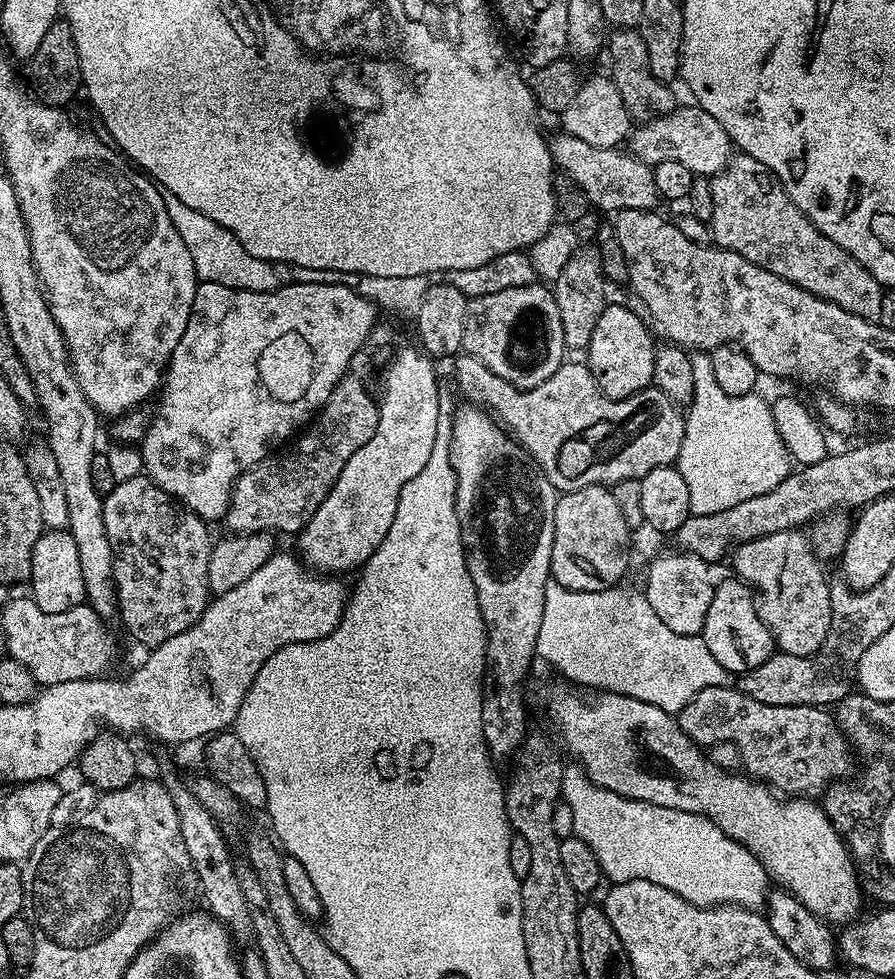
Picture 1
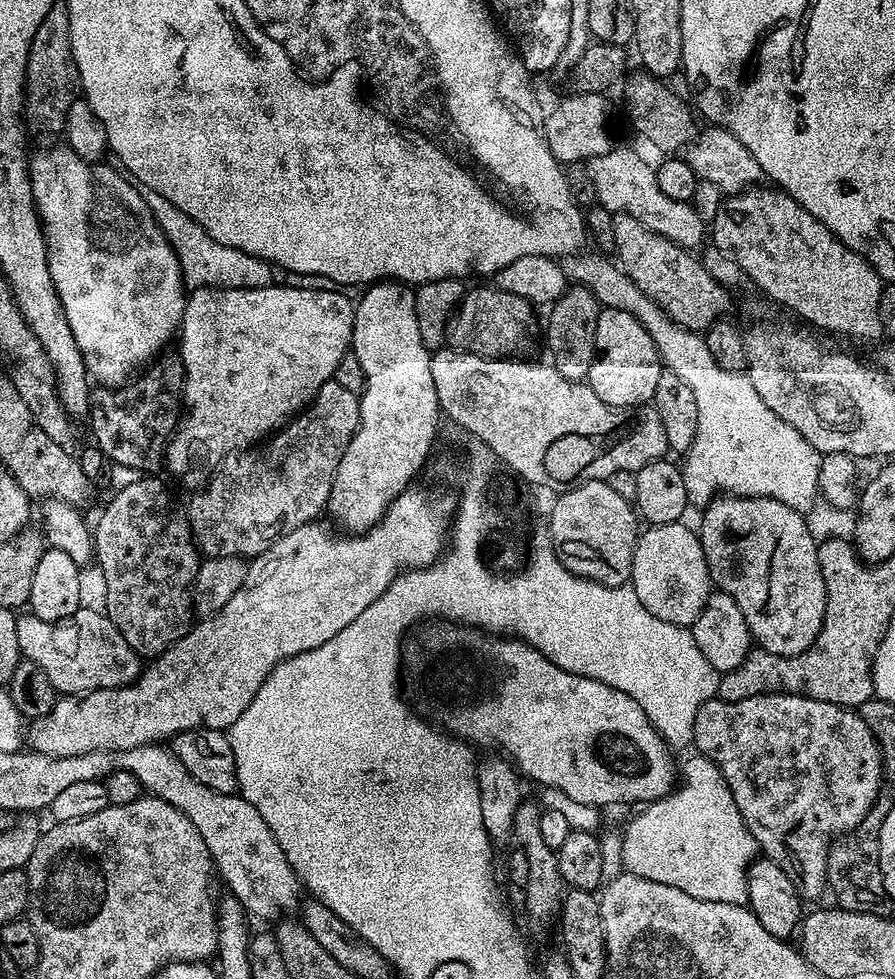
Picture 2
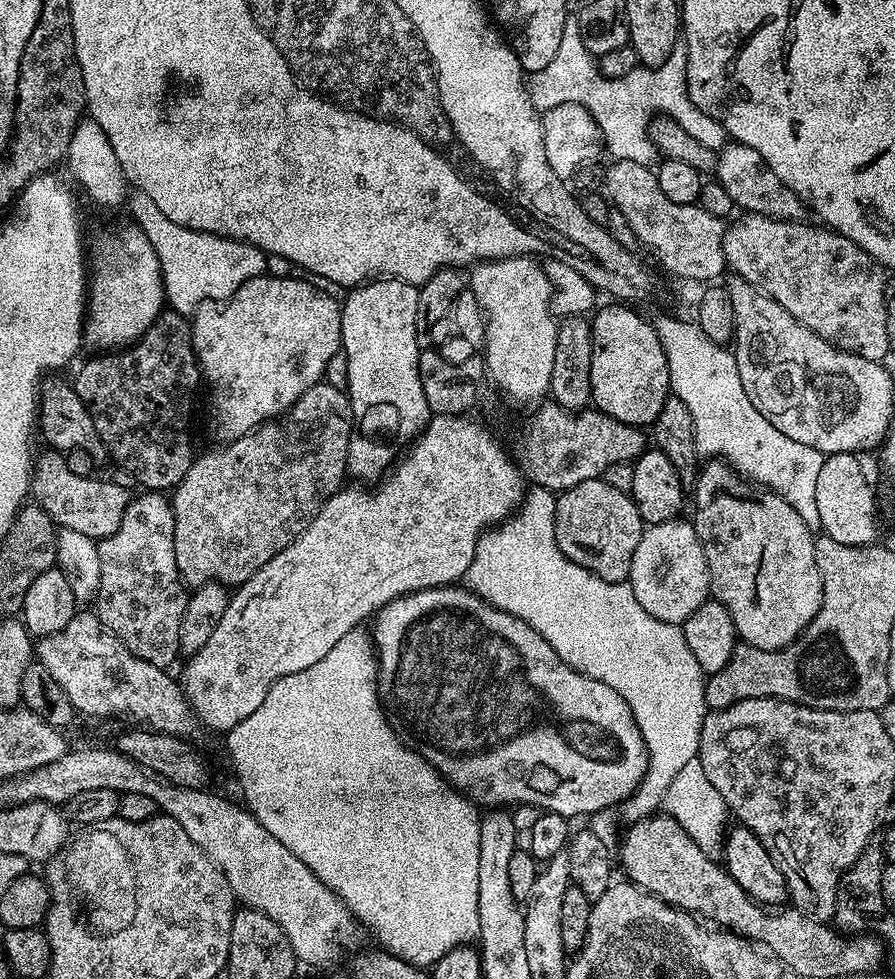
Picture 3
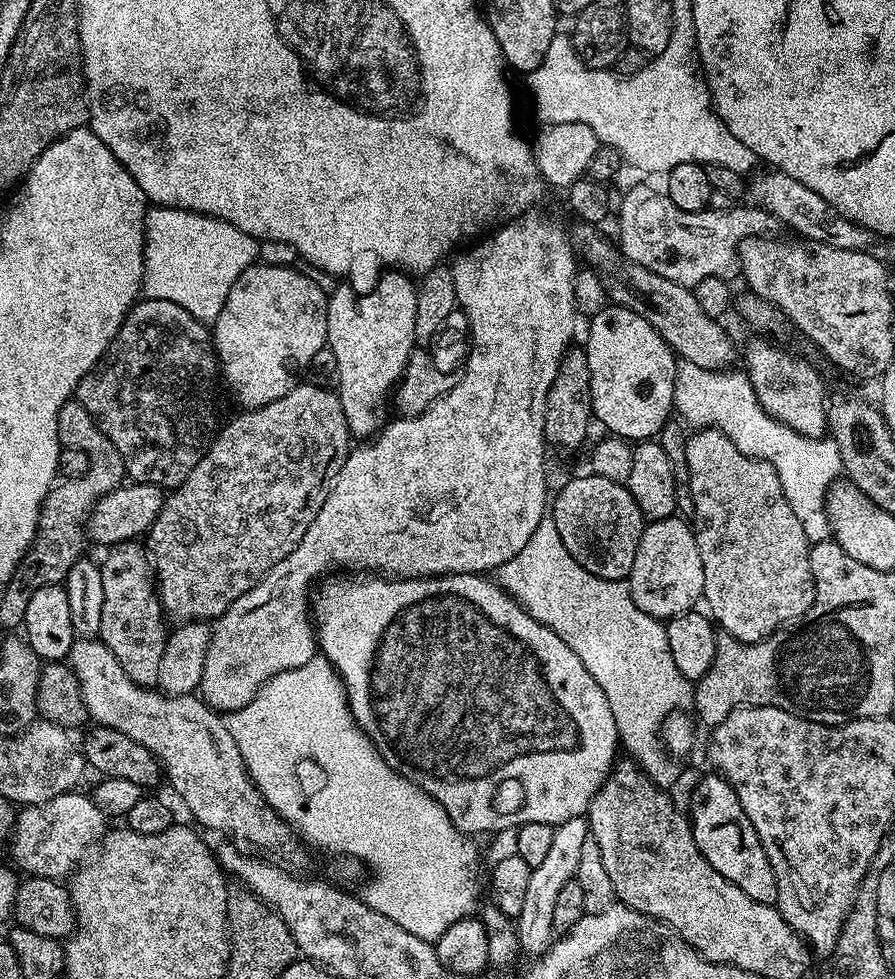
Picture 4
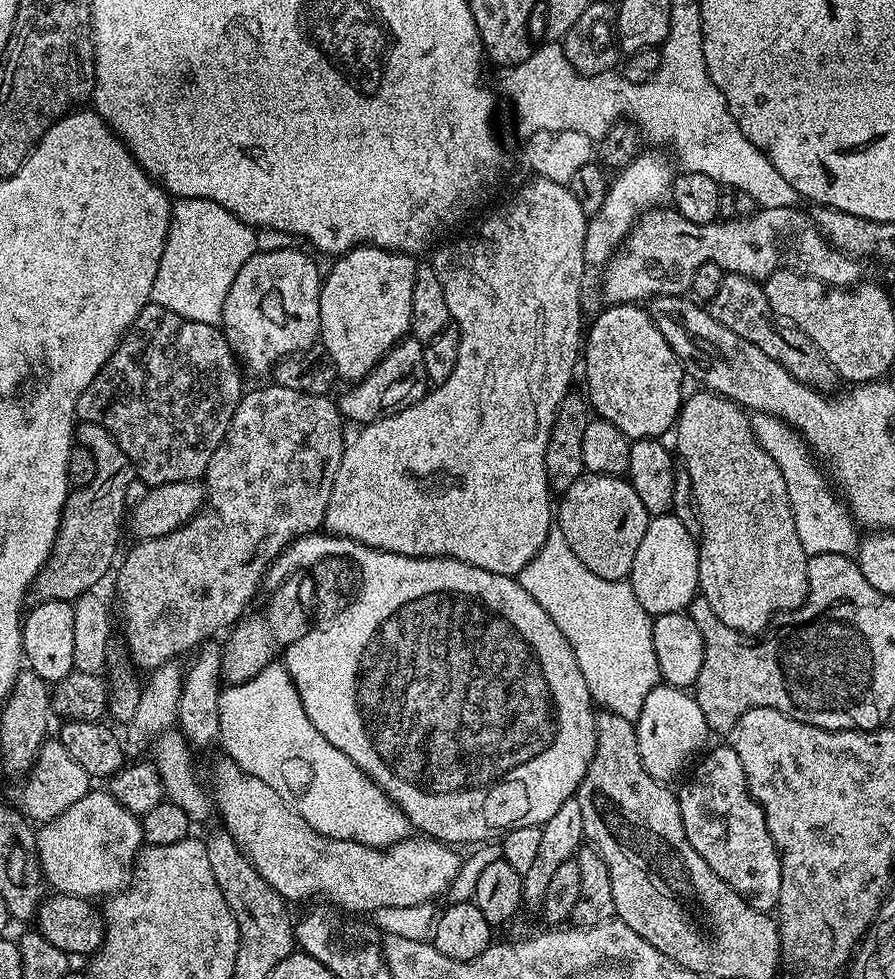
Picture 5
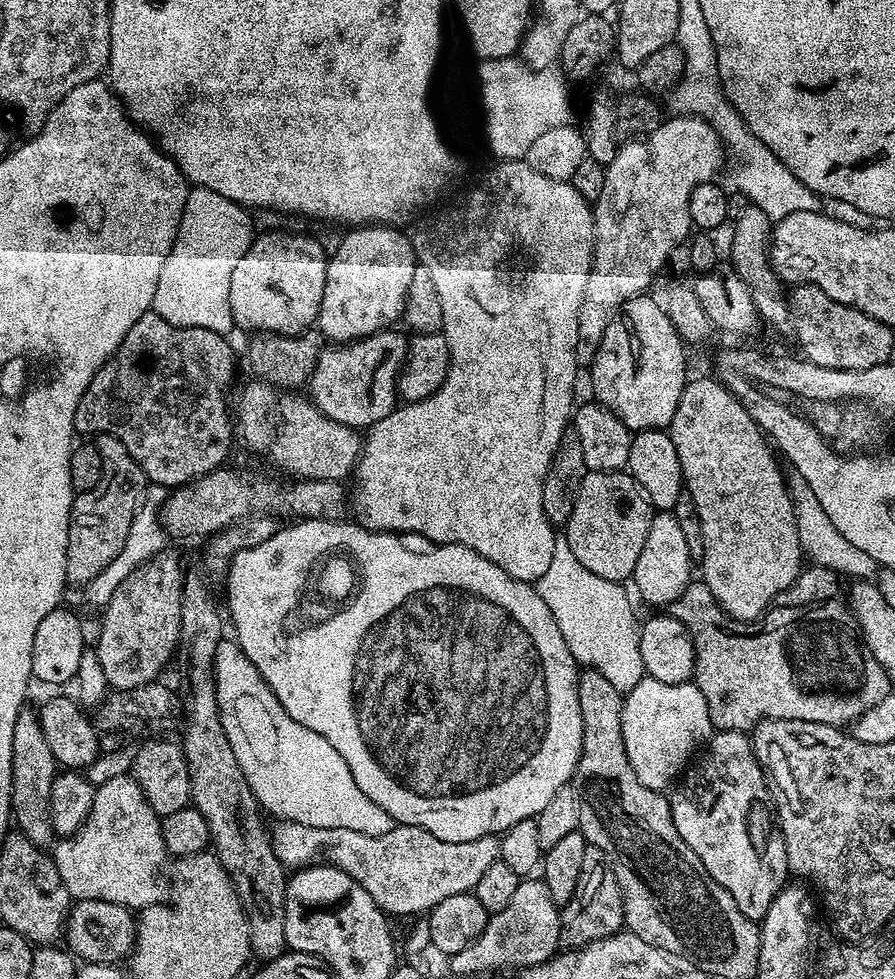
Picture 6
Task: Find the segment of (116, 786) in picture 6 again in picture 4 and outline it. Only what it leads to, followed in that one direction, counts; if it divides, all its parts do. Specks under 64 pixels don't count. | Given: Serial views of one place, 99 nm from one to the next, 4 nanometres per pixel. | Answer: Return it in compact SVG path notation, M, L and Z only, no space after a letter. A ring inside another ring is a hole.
M80 790L67 792L58 798L50 798L50 802L45 804L21 807L15 813L15 824L10 837L10 853L12 852L13 860L11 863L28 876L63 881L71 877L81 861L89 855L88 847L105 835L104 823L104 812L98 810L91 795L84 793L83 796Z

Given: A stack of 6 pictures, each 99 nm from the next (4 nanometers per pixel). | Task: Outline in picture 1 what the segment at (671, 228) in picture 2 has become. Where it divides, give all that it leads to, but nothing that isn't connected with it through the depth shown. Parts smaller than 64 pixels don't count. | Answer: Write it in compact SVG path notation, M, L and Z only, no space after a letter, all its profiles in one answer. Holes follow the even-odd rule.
M557 132L550 140L553 165L581 188L588 196L589 205L605 204L611 210L652 210L657 207L654 174L644 161L619 147L590 146L590 142L582 142L582 138L574 138L568 132Z

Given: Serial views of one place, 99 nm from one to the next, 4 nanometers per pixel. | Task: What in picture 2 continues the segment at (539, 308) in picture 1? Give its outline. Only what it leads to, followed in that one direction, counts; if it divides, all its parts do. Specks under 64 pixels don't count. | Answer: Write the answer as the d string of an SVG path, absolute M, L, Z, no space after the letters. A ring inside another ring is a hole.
M495 287L476 288L465 291L449 327L447 339L461 352L475 352L489 358L512 354L524 340L532 324L533 305L521 296L511 296ZM453 340L453 341L452 341Z

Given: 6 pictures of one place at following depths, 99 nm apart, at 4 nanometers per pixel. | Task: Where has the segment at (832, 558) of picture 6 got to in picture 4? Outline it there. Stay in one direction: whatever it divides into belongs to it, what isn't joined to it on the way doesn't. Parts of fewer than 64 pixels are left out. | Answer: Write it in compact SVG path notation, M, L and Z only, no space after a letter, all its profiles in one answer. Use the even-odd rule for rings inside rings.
M677 363L674 408L678 416L680 412L679 419L685 425L693 424L691 427L696 430L716 428L726 434L742 454L770 462L778 474L778 482L782 482L786 502L790 502L809 543L829 539L831 529L825 510L826 494L843 473L838 444L830 436L800 435L775 420L760 404L745 373L732 371Z

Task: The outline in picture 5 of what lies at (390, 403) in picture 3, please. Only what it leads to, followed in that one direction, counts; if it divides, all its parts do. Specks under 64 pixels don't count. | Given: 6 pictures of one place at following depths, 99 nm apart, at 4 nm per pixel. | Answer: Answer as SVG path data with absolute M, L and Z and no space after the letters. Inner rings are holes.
M361 246L337 255L320 285L319 343L332 360L335 375L344 382L361 380L387 352L410 332L410 302L414 294L417 261L407 252Z

